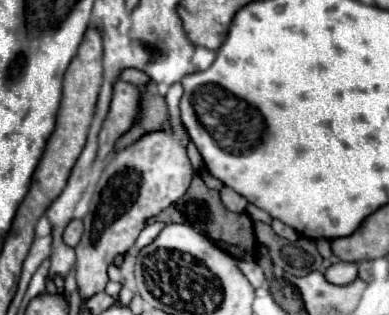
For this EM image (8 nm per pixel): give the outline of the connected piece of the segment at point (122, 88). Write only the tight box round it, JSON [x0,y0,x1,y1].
[97,80,141,160]

